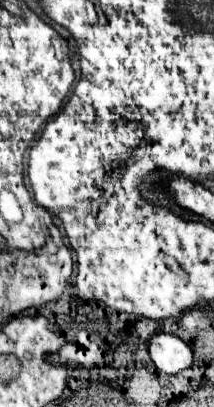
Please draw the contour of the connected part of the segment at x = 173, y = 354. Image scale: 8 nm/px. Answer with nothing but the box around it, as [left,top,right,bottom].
[149,334,193,374]

